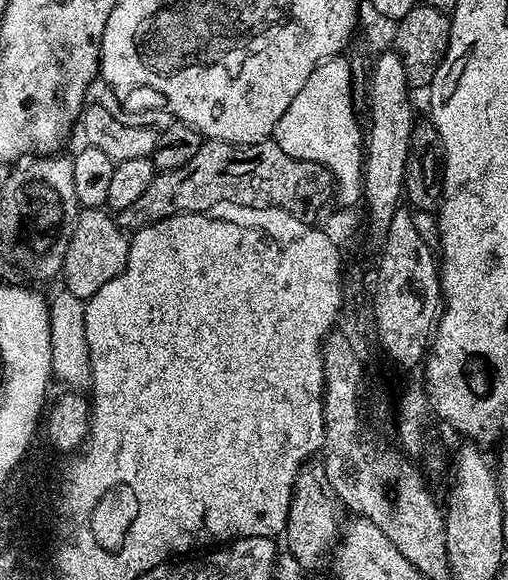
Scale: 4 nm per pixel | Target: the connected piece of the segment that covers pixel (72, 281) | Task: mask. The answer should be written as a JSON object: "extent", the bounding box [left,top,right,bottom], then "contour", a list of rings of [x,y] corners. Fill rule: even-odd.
{"extent":[62,207,129,301],"contour":[[[98,207],[83,208],[76,218],[76,228],[66,249],[62,272],[63,290],[74,293],[74,297],[85,301],[94,293],[98,293],[98,289],[102,289],[106,281],[122,273],[128,260],[129,242],[124,228],[116,224],[115,218],[107,210]]]}

